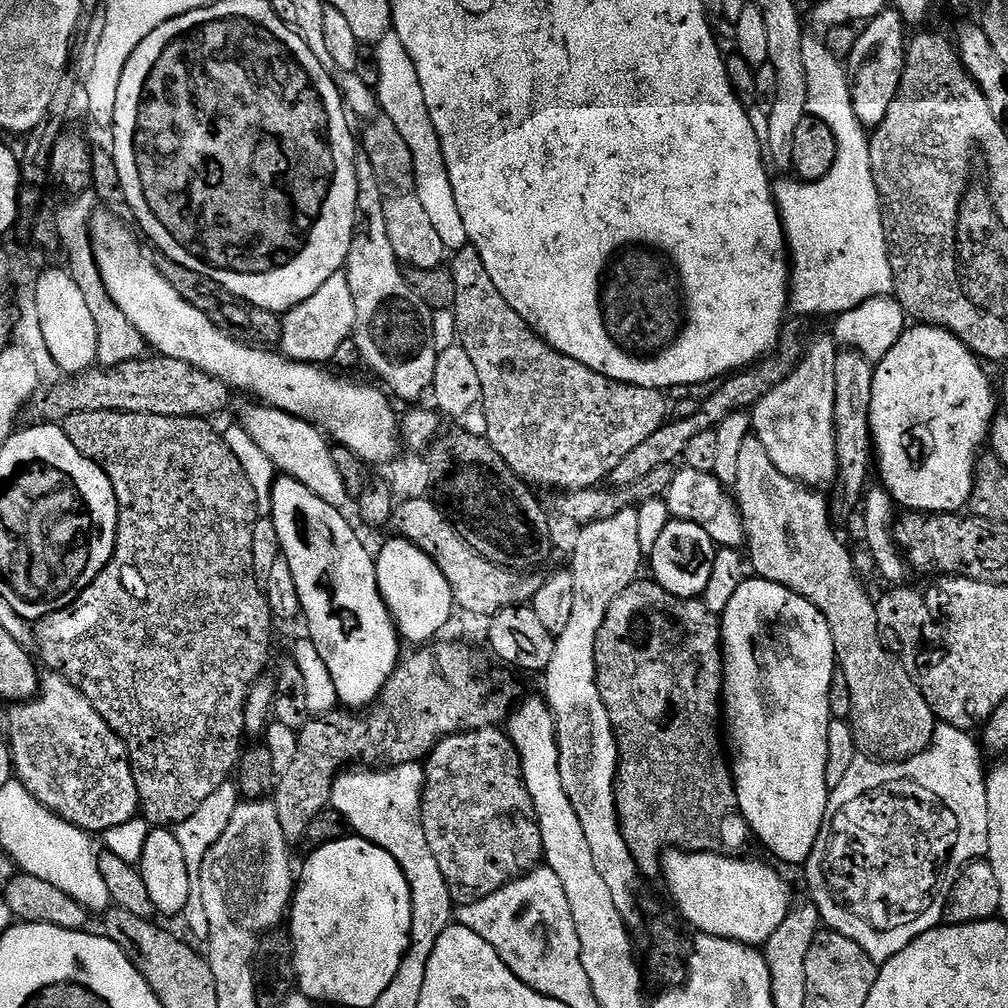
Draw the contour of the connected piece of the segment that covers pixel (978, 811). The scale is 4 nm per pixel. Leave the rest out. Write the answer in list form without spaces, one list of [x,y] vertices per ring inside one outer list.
[[[939,723],[935,730],[935,738],[931,747],[910,759],[905,760],[906,775],[923,783],[925,788],[934,790],[934,796],[943,799],[954,814],[968,812],[963,818],[963,825],[970,827],[972,822],[989,820],[986,807],[986,772],[982,770],[982,753],[979,743],[971,733]]]

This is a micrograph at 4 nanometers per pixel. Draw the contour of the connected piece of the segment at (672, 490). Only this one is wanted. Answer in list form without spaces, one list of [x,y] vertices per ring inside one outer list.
[[[687,466],[677,471],[676,477],[670,482],[666,493],[669,517],[694,522],[710,534],[710,538],[720,548],[743,549],[746,544],[744,520],[733,493],[726,490],[720,479],[711,472],[699,472]]]

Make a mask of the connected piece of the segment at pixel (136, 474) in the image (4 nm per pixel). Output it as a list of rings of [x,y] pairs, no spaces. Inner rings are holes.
[[[79,412],[78,414],[70,414],[62,422],[66,438],[70,438],[70,442],[74,442],[74,446],[78,446],[78,450],[83,456],[93,460],[107,474],[114,486],[114,494],[118,502],[116,549],[112,555],[112,561],[100,571],[96,581],[76,599],[76,603],[71,608],[63,608],[54,614],[43,616],[39,620],[34,628],[34,644],[35,647],[40,647],[41,657],[39,656],[39,659],[42,661],[42,664],[42,659],[44,659],[45,665],[43,664],[43,667],[53,672],[59,672],[61,676],[65,676],[74,687],[89,699],[90,705],[94,706],[98,714],[106,720],[111,730],[114,730],[124,740],[125,746],[128,747],[133,776],[136,779],[137,792],[140,795],[139,811],[142,813],[143,819],[147,820],[149,825],[152,826],[175,826],[186,822],[186,818],[190,818],[190,814],[194,814],[194,810],[198,810],[198,806],[202,806],[202,802],[206,802],[206,798],[210,798],[210,794],[214,794],[214,790],[218,790],[218,786],[229,783],[231,776],[228,775],[231,772],[233,775],[237,771],[240,762],[240,753],[242,751],[240,739],[245,739],[246,736],[244,731],[244,707],[247,704],[248,695],[251,694],[252,685],[265,675],[264,667],[268,664],[268,651],[272,648],[272,624],[274,624],[274,617],[271,606],[268,604],[268,599],[254,575],[254,554],[250,550],[250,545],[254,542],[254,526],[258,519],[258,502],[254,494],[254,486],[250,486],[250,478],[246,478],[246,470],[242,470],[238,458],[234,458],[234,450],[230,450],[230,446],[226,446],[223,435],[219,431],[215,432],[208,424],[211,423],[199,416],[166,418],[158,414],[134,414],[133,412]]]

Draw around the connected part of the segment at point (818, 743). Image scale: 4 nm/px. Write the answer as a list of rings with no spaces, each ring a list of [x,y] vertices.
[[[745,578],[738,586],[738,591],[734,593],[734,598],[730,598],[730,606],[726,606],[722,614],[722,651],[725,658],[722,708],[726,713],[726,740],[730,745],[730,763],[732,774],[736,777],[736,793],[740,809],[755,839],[757,836],[782,863],[803,866],[810,858],[811,851],[814,850],[815,843],[818,841],[819,831],[822,830],[830,791],[826,782],[828,723],[833,720],[830,714],[830,686],[832,676],[838,669],[830,626],[822,613],[809,600],[786,590],[786,586],[778,586],[774,582],[759,578]]]

